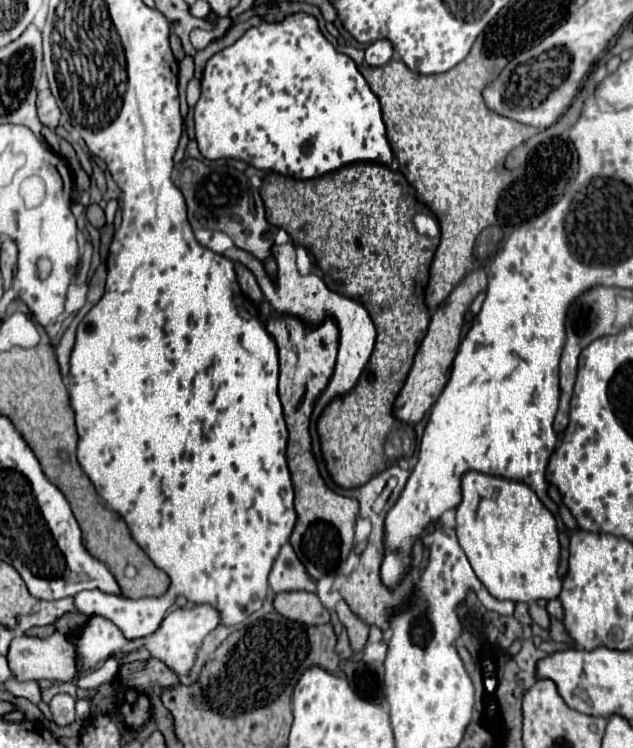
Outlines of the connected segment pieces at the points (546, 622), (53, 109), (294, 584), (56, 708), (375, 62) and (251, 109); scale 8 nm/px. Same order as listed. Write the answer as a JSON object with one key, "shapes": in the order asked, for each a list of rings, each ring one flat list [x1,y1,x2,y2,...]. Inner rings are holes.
{"shapes":[[[528,604,528,614,532,616,532,620,538,624,538,626,542,626,542,628,546,628,548,630,548,626,550,626,550,616,548,616,548,612,546,612,546,608,542,608,542,606,538,606,538,604]],[[42,90,38,94,38,100,36,100,36,106,38,106,38,118,44,126,48,126,50,130,56,130,60,126,60,108,52,96,50,90]],[[284,544,268,578,268,584,274,592,290,592,290,590,306,590,314,592,316,584,296,558,290,544]],[[56,694,50,700,50,712,52,712,52,718,58,726,68,726,76,720,74,704,76,704,76,700,68,694]],[[376,40,366,48,364,60,376,68,376,66,384,66,386,62,390,62,392,54,394,54,394,48,388,40]],[[296,14,296,16,288,16,284,22,278,24,262,24,256,28,250,28,240,40,236,40,232,46,224,48,222,52,214,54,204,70,202,76,202,96,194,108,194,122,196,122,196,142,200,148,200,154,208,160,218,160,218,158,236,158,236,160,244,160,246,164,260,168,260,170,274,170,278,174,284,176,292,176,292,178,300,178,300,180,310,180,310,178,318,178,326,172,338,170,346,164,352,162,376,162,376,164,392,164,392,150,386,138,386,128,382,122,382,112,380,112,380,102,376,98,376,94,370,90,370,86,366,84,366,80,362,78,362,74,358,72,354,60,346,54,340,54,334,50,334,46,322,36,318,22,308,16,308,14],[310,140,312,148,310,152,302,152,302,144]]]}

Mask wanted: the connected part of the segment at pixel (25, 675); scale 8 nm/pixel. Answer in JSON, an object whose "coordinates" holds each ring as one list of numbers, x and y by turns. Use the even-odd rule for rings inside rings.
{"coordinates":[[54,632,50,638,30,638,30,636,16,636,10,644,8,664,18,680,62,680,72,682,76,672,76,652,66,634]]}

